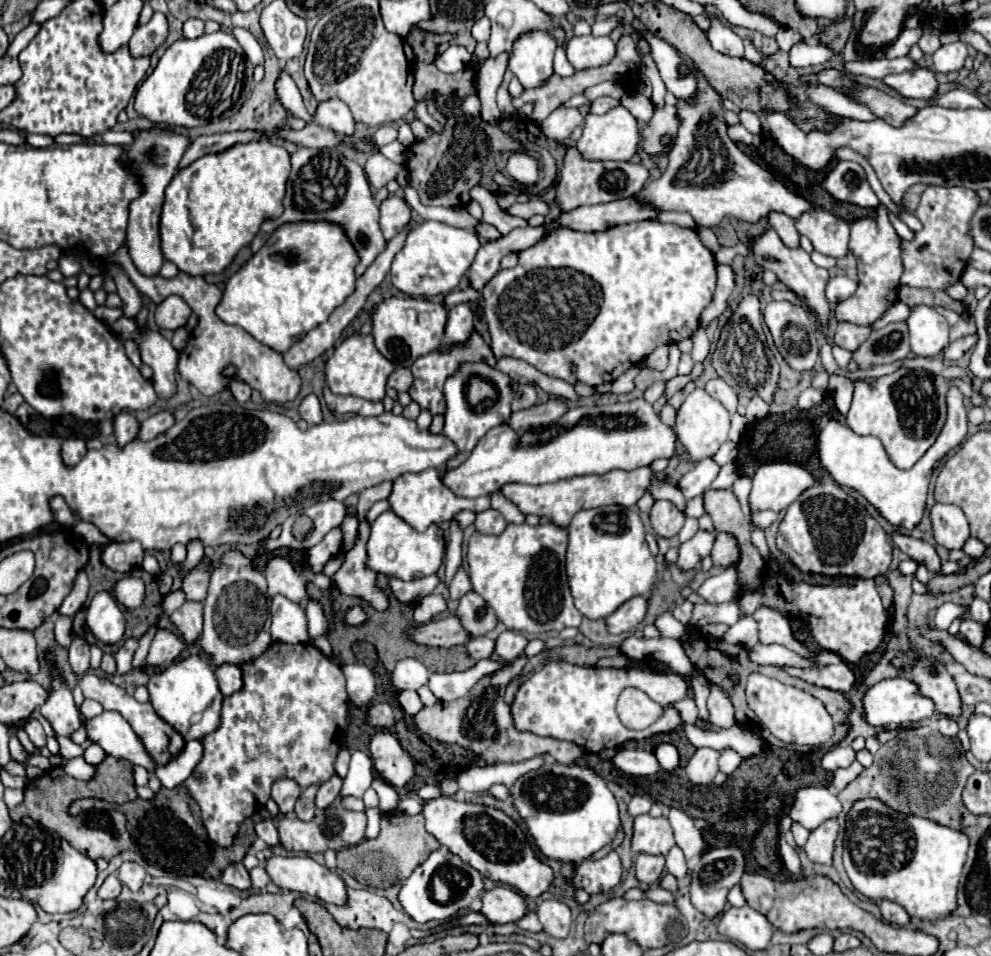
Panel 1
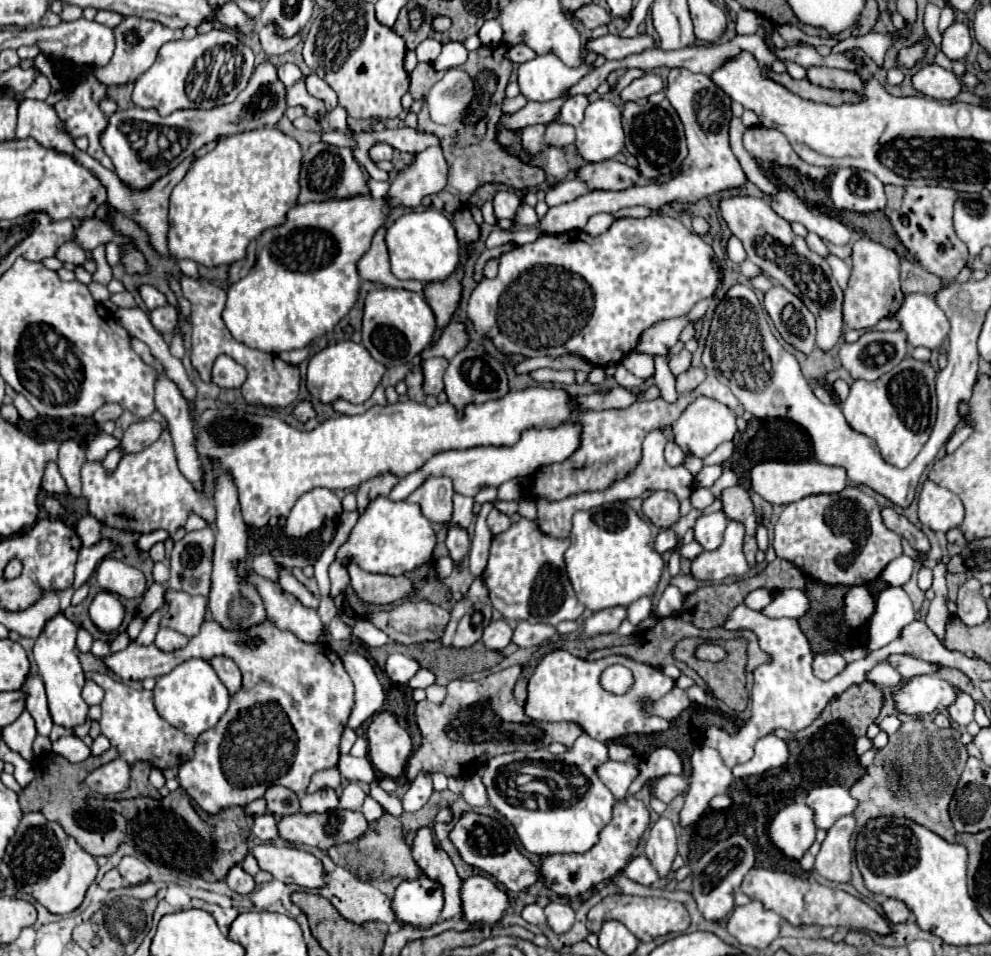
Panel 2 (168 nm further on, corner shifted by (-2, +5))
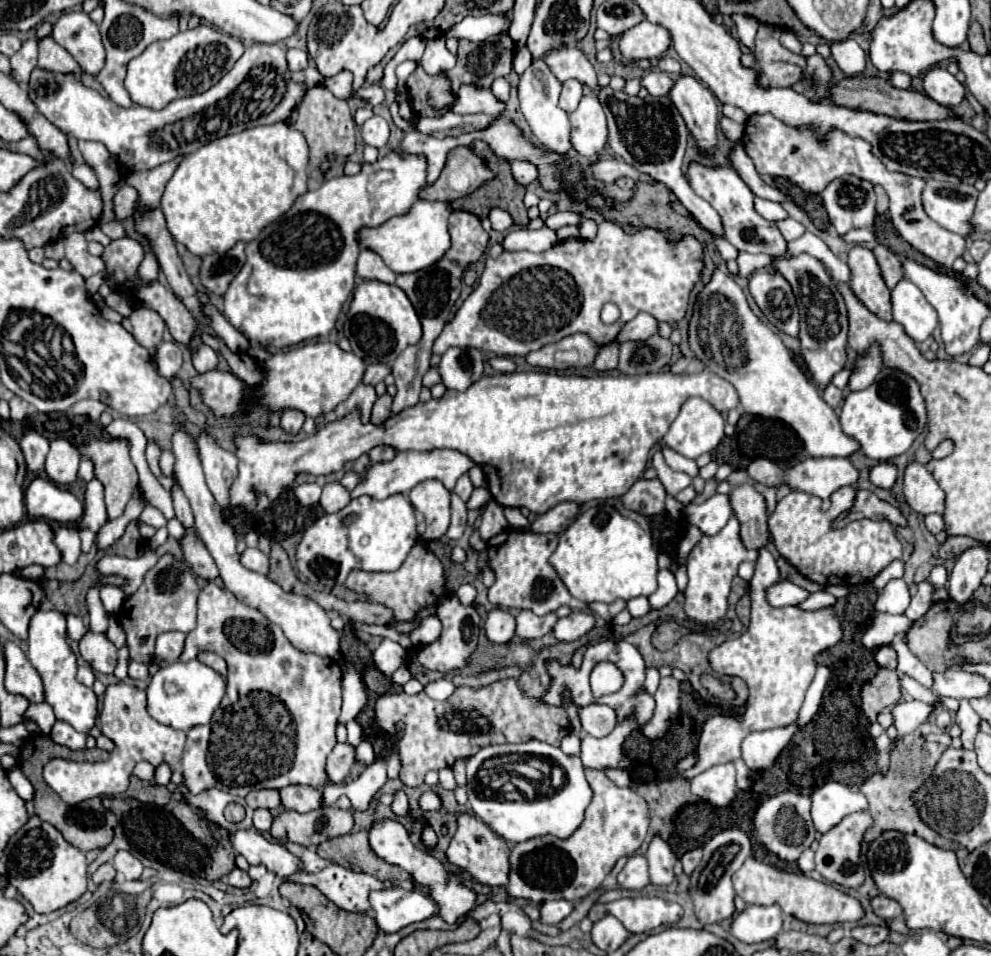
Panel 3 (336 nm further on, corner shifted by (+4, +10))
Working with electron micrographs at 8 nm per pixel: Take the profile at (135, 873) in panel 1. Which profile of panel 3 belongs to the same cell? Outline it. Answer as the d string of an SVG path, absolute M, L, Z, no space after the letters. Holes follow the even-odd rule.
M124 850L116 852L116 856L114 856L114 868L118 872L122 872L126 876L126 880L138 880L140 874L142 874L142 870L144 870L142 862L138 858L134 858L130 852L124 852Z

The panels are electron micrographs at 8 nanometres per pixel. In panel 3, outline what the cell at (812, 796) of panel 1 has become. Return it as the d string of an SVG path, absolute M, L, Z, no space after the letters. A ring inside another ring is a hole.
M826 782L812 792L812 820L818 832L830 830L844 816L852 812L862 812L868 808L864 794L856 786L846 786L840 782Z

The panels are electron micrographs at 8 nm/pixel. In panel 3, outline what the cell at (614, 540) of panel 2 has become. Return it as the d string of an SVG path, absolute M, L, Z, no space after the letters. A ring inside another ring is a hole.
M590 504L562 534L558 548L550 556L550 564L566 584L568 592L582 602L614 602L616 598L632 600L636 596L650 596L656 590L658 552L652 546L652 538L636 520L624 518L612 504Z

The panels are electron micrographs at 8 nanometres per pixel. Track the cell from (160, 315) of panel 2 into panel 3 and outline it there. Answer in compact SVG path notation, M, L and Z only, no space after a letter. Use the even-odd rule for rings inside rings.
M138 306L132 314L130 314L130 322L134 326L134 338L148 350L156 348L162 342L162 334L166 330L164 320L160 318L160 314L156 310Z

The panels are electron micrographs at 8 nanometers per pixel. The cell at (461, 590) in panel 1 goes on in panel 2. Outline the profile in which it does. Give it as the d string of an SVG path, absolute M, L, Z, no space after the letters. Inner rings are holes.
M452 525L448 527L448 537L446 537L446 547L454 559L454 563L460 563L464 555L468 555L468 547L470 547L470 537L468 531L464 527Z

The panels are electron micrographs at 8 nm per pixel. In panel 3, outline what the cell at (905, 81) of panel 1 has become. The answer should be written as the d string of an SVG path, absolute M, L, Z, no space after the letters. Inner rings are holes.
M934 66L924 74L924 90L926 96L942 106L956 106L966 92L966 88L942 66Z

